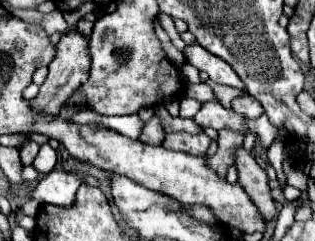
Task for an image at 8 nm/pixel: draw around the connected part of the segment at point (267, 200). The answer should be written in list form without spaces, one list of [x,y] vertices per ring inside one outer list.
[[[243,146],[237,148],[235,166],[239,170],[239,184],[253,198],[255,206],[261,210],[267,224],[271,224],[273,216],[277,214],[277,208],[269,194],[269,180],[267,180],[265,170],[257,164],[257,160]]]

